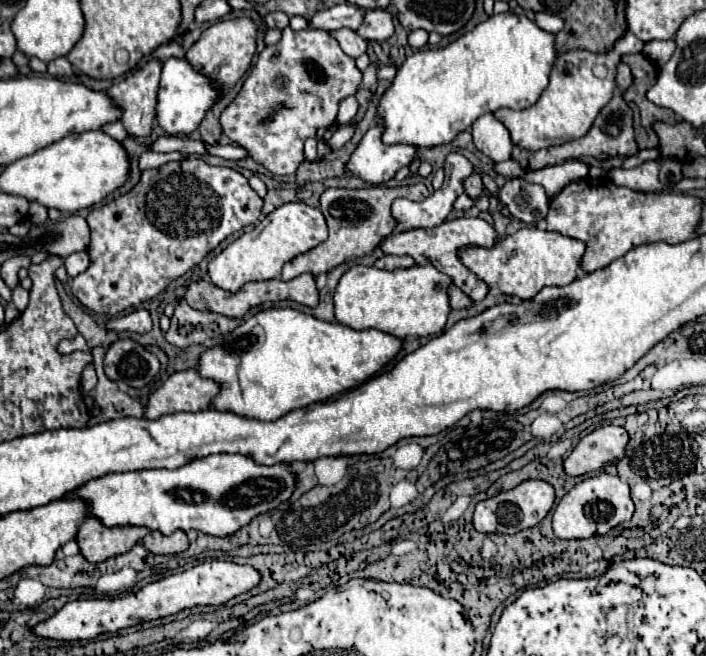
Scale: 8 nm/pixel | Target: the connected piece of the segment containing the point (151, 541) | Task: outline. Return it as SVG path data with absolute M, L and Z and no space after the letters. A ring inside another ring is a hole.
M150 531L142 539L142 545L156 555L174 555L174 553L182 553L188 549L188 537L184 531L174 531L168 537L158 531Z

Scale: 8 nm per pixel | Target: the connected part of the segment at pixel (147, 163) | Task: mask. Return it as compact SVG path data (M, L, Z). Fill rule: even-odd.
M148 149L146 153L142 153L140 157L140 169L154 169L154 167L162 167L168 161L182 161L186 155L182 153L156 153L152 149Z

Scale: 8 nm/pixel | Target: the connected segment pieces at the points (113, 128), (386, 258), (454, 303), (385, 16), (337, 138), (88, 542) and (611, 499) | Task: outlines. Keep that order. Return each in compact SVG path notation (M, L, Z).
M116 121L116 123L108 123L108 125L104 125L104 129L102 129L104 133L108 133L110 137L114 137L114 139L118 139L118 141L124 141L124 139L128 139L130 135L128 135L128 131L124 129L124 125L120 123L120 121Z
M382 255L380 259L376 259L374 267L378 269L386 269L386 271L394 271L394 269L400 269L400 267L414 267L414 259L408 257L408 255L402 255L402 257L396 257L396 255Z
M456 285L448 287L448 297L450 297L450 307L452 309L464 309L464 307L472 305L472 301Z
M370 9L364 15L360 37L364 39L390 39L394 35L394 17L388 9Z
M354 123L340 125L340 127L334 131L334 135L330 137L330 145L332 145L334 149L340 149L340 147L344 147L344 145L354 137L354 133L356 133L356 125L354 125Z
M86 517L76 541L86 561L100 563L128 553L146 533L144 527L104 527L96 517Z
M598 473L576 483L558 503L552 525L554 533L560 539L588 539L592 535L606 535L612 527L622 521L628 521L634 513L634 503L630 499L628 483L624 483L618 475Z

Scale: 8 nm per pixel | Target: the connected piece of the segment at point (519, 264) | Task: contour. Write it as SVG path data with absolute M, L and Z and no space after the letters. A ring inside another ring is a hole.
M524 227L512 235L500 237L492 247L462 247L458 257L490 289L500 289L504 295L528 299L542 287L558 287L574 281L584 249L586 245L582 241L560 233L540 231L538 227Z

